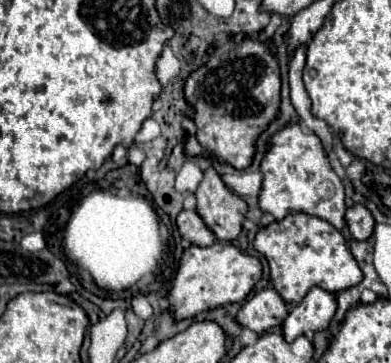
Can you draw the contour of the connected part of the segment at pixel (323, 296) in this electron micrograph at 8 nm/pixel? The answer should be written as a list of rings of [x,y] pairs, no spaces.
[[[313,287],[305,299],[289,311],[289,317],[283,321],[283,337],[291,343],[303,333],[325,331],[335,317],[337,299],[333,293]]]

